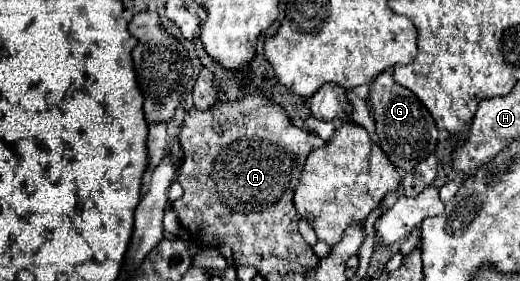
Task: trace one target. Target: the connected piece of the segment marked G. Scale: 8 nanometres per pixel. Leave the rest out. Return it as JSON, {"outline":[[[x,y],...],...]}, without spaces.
{"outline":[[[383,71],[373,83],[369,91],[371,111],[375,119],[375,133],[379,139],[379,147],[389,157],[389,161],[403,169],[411,171],[421,159],[429,157],[437,145],[437,127],[433,117],[425,109],[425,105],[405,87],[395,83],[391,71]]]}

